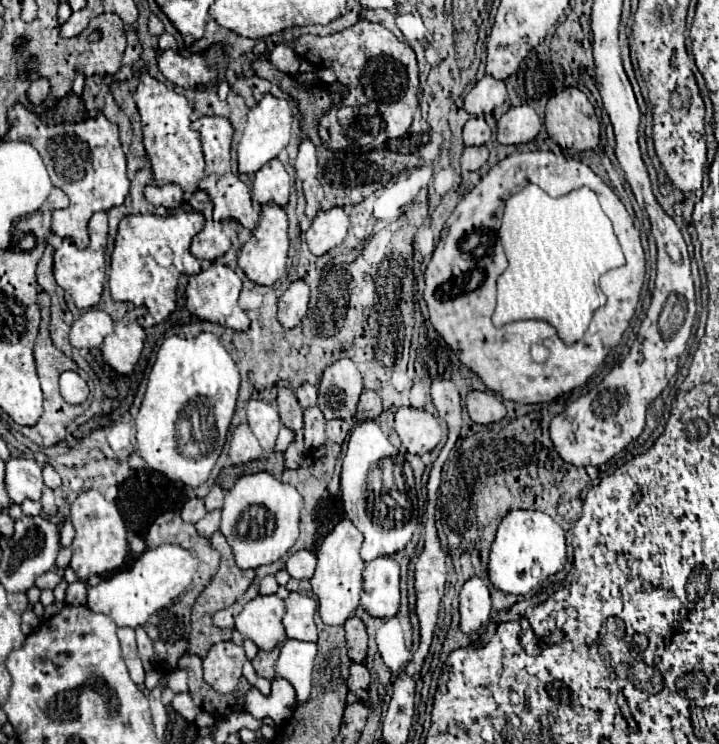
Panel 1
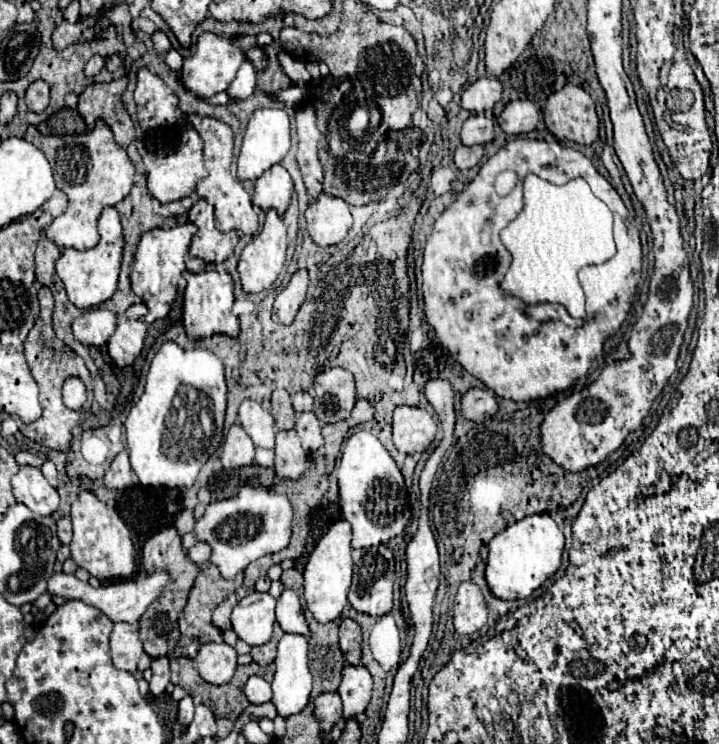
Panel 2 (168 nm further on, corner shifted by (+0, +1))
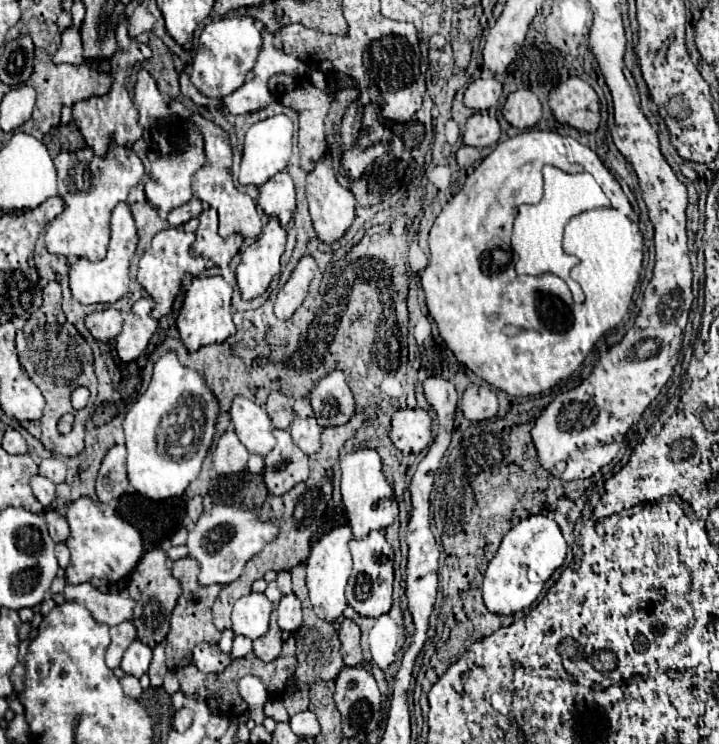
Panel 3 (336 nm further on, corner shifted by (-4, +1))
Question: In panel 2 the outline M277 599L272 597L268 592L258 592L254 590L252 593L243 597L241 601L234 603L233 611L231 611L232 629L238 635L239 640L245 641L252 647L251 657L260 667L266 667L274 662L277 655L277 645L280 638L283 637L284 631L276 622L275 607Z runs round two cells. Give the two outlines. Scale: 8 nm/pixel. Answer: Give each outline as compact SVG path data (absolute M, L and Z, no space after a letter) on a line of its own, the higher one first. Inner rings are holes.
M256 590L234 603L231 623L239 640L245 641L251 647L268 643L276 624L276 604L277 599L270 593Z
M276 622L273 627L273 633L270 641L265 645L259 645L257 647L252 647L251 657L254 659L260 667L266 667L274 662L274 658L277 655L277 645L280 642L280 638L283 637L284 631L280 628L280 625Z

